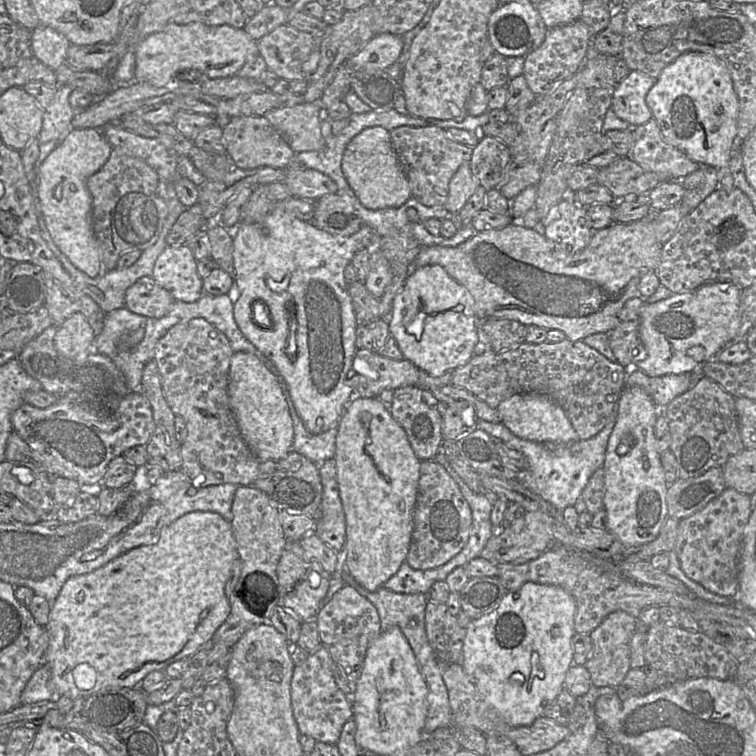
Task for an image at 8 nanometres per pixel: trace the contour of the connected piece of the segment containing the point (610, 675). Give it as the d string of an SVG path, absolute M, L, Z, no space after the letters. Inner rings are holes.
M625 611L610 613L598 627L589 634L593 649L585 663L590 673L592 684L597 687L617 688L626 677L630 666L630 641L633 633L638 629L638 620Z

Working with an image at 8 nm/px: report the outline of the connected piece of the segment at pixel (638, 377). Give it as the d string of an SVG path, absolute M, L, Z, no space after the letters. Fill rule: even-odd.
M702 367L684 374L649 376L637 368L629 377L625 373L625 386L638 386L652 398L658 407L666 407L677 396L691 389L703 377Z

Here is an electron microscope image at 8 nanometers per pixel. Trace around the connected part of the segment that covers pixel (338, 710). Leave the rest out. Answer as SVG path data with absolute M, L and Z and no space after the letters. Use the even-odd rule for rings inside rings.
M321 645L304 662L295 665L291 682L291 704L301 734L309 735L316 741L337 744L343 725L352 718L352 704L335 681L333 663L328 649Z

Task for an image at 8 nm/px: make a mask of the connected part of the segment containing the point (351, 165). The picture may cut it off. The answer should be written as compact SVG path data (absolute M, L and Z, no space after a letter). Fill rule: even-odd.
M368 127L349 142L342 158L342 172L361 204L368 209L399 207L412 196L409 181L392 146L390 132L383 127Z

